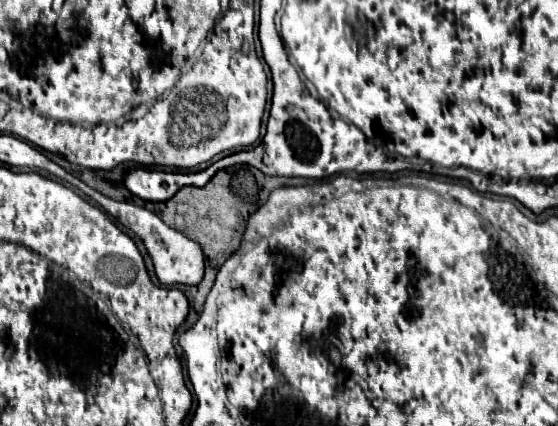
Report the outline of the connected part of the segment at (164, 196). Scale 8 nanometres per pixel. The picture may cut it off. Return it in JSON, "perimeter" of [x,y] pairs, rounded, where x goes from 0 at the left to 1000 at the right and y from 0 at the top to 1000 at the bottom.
{"perimeter":[[[403,371],[355,406],[301,406],[301,401],[269,401],[269,397],[233,397],[222,411],[222,434],[237,458],[244,458],[258,472],[301,472],[333,434],[348,434],[348,439],[369,434],[391,399],[401,394]]]}

